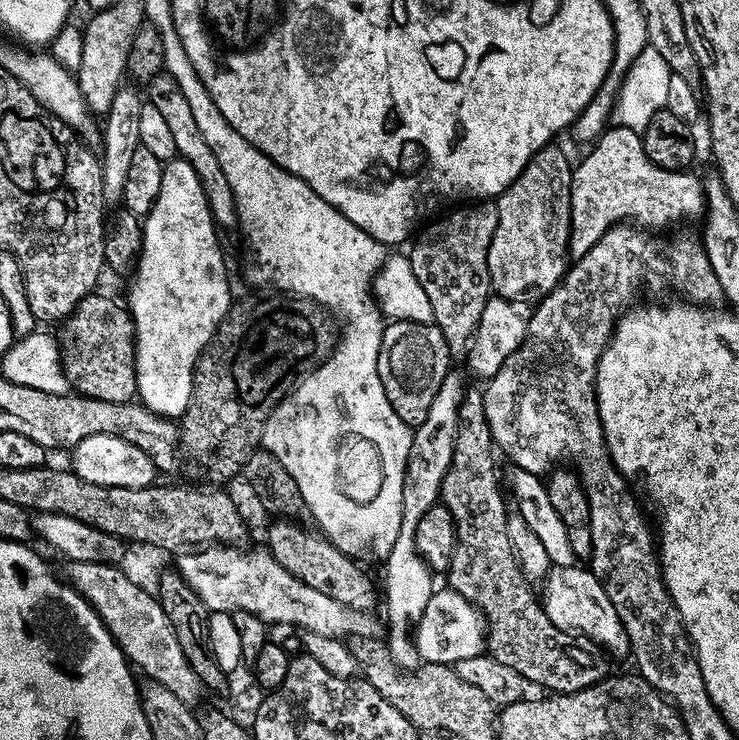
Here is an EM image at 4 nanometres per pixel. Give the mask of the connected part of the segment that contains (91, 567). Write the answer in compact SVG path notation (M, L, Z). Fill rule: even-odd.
M68 560L64 565L63 575L67 583L82 598L86 598L86 602L90 602L125 657L137 669L140 667L147 679L157 680L166 686L174 698L183 704L195 705L195 700L202 693L200 679L198 674L194 674L190 662L186 662L186 654L182 654L182 646L178 646L174 626L170 626L170 618L166 618L159 599L134 586L115 563Z

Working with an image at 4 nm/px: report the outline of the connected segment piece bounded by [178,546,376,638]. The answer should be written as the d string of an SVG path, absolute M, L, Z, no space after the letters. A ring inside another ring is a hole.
M201 546L188 550L179 557L178 570L182 578L202 598L209 613L233 613L246 610L264 621L265 625L297 624L304 632L326 634L337 638L368 638L376 628L372 612L359 612L326 598L314 586L306 586L294 574L286 571L273 558L267 547L252 548L247 552L244 546Z

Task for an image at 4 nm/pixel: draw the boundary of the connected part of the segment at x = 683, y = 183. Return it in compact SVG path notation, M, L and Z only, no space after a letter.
M609 126L585 152L588 153L584 161L577 163L572 173L572 229L568 251L573 257L586 254L616 224L631 222L645 230L660 230L656 228L664 228L683 216L699 217L703 213L701 177L691 176L688 170L671 172L650 162L641 133Z

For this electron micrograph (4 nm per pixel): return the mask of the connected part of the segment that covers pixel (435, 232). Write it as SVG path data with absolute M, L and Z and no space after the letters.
M481 200L469 203L467 206L453 207L449 212L452 213L442 217L441 220L433 219L428 222L433 222L433 224L425 223L415 233L414 239L411 241L412 249L407 249L406 255L414 270L414 278L418 278L422 290L426 290L426 298L430 298L432 323L442 330L442 338L446 338L449 357L464 358L467 357L468 345L482 318L482 310L490 298L488 251L490 242L494 238L494 230L498 226L498 210L492 200Z

